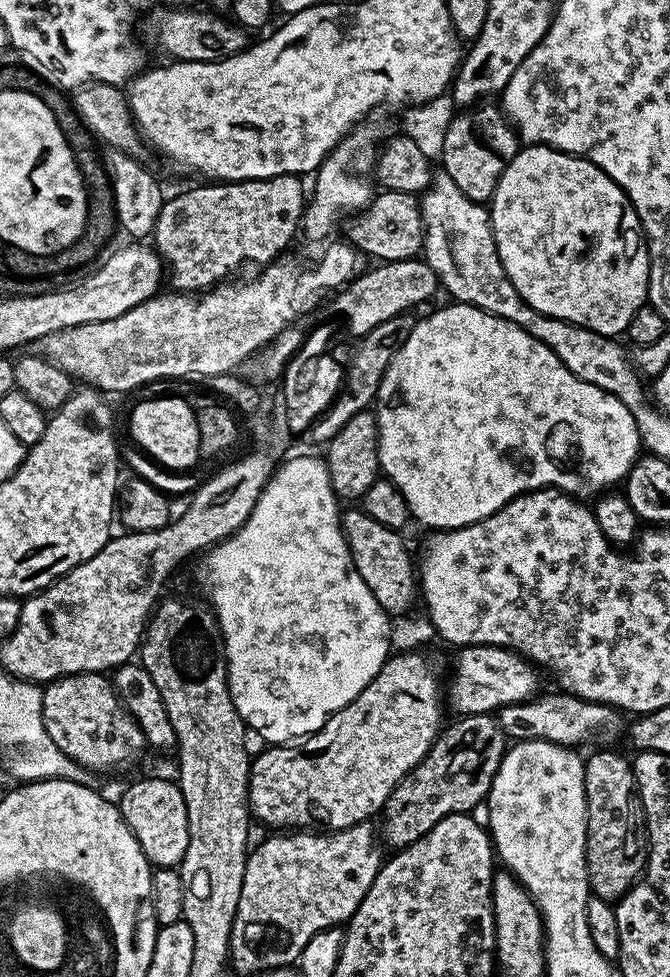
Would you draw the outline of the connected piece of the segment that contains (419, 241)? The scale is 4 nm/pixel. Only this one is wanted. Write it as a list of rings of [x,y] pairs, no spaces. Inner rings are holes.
[[[380,190],[373,195],[365,208],[351,217],[348,224],[347,243],[360,249],[365,257],[377,256],[380,262],[390,260],[415,260],[424,246],[424,222],[420,201],[411,192]]]

